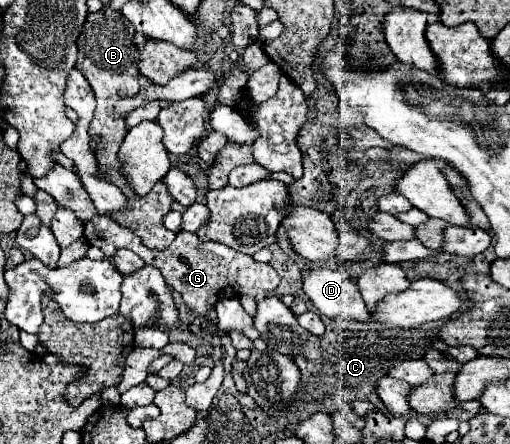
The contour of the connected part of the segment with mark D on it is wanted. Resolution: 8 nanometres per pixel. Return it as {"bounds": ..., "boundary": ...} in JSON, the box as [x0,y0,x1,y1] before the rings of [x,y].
{"bounds":[302,267,370,321],"boundary":[[[312,267],[302,273],[302,291],[314,303],[314,307],[330,317],[348,317],[354,321],[364,321],[370,317],[358,287],[346,269]]]}

